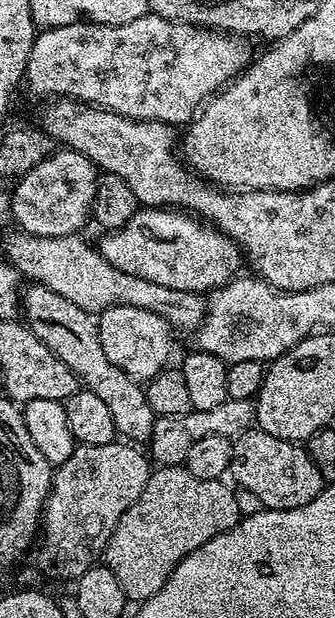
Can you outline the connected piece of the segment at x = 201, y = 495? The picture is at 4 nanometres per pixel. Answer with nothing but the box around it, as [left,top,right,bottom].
[101,466,241,601]

